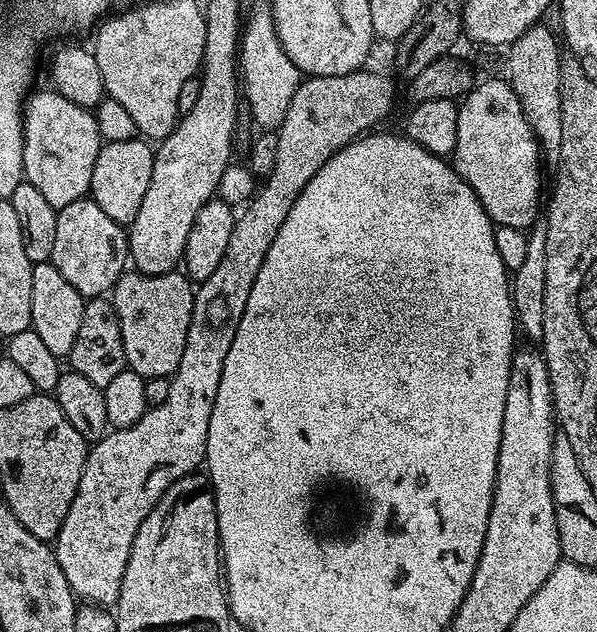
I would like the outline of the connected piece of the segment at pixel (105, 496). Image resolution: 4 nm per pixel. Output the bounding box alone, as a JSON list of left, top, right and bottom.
[53,69,395,608]

